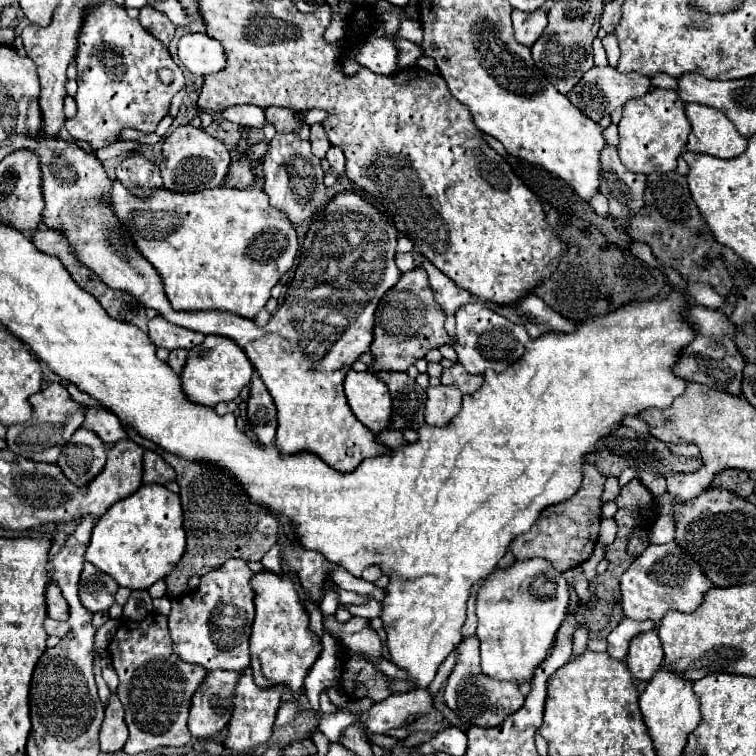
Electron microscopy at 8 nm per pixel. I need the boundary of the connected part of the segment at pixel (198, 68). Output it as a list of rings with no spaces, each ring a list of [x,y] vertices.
[[[189,32],[179,38],[179,60],[181,64],[199,76],[219,72],[225,66],[225,54],[217,40],[205,32]]]

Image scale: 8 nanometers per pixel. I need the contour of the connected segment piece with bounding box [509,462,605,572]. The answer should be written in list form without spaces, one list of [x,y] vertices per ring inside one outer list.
[[[589,462],[583,464],[583,482],[579,486],[579,490],[565,502],[547,506],[539,518],[535,520],[535,524],[531,526],[529,532],[519,534],[509,550],[513,552],[513,556],[517,560],[529,560],[529,558],[543,558],[547,562],[553,564],[553,568],[557,568],[557,572],[565,572],[571,570],[579,564],[583,564],[595,544],[597,544],[597,536],[599,536],[599,524],[601,524],[601,494],[603,494],[603,484],[605,484],[605,476]]]

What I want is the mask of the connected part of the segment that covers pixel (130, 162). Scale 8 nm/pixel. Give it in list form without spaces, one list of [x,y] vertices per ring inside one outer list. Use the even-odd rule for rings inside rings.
[[[137,150],[117,166],[117,178],[133,192],[139,192],[139,190],[149,192],[151,188],[161,186],[159,166],[149,162],[143,154],[137,154]]]

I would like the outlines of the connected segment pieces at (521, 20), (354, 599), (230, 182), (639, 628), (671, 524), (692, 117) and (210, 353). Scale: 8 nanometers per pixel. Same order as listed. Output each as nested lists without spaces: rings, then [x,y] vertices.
[[[541,8],[533,12],[513,10],[511,18],[513,18],[513,28],[515,28],[515,40],[523,46],[533,46],[547,26],[547,14]]]
[[[339,590],[339,602],[341,604],[367,604],[367,596],[359,596],[355,592],[347,592],[347,590]]]
[[[245,154],[239,160],[231,162],[223,184],[229,186],[229,188],[239,188],[239,190],[247,190],[247,188],[251,188],[255,184],[255,174],[253,174],[251,162],[249,162],[249,158]]]
[[[625,618],[609,636],[607,636],[607,642],[609,642],[609,656],[613,658],[625,658],[627,654],[627,648],[629,648],[629,642],[637,636],[637,634],[643,634],[643,632],[651,632],[655,630],[657,624],[653,620],[645,620],[645,622],[633,622],[629,618]]]
[[[661,516],[649,530],[649,544],[667,544],[675,536],[675,520],[671,516]]]
[[[685,104],[685,112],[693,126],[687,150],[717,158],[735,158],[747,148],[747,138],[737,132],[733,122],[723,112],[703,104]]]
[[[207,336],[203,344],[189,350],[187,362],[181,372],[181,386],[183,386],[187,400],[199,406],[205,404],[213,408],[219,402],[235,400],[241,388],[249,384],[251,374],[253,374],[253,366],[249,358],[237,344],[233,344],[233,340],[223,338],[223,336]]]

